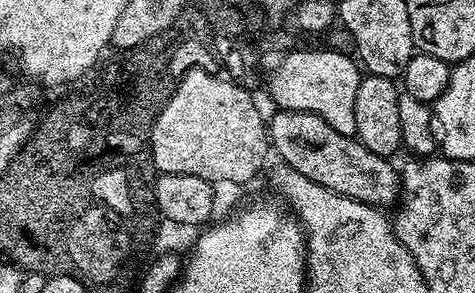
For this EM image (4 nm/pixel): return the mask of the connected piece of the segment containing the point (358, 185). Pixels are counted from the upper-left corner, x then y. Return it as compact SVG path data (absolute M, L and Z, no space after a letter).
M277 110L267 122L269 143L272 151L282 160L285 168L295 170L311 182L331 190L335 194L343 194L347 198L355 198L364 204L372 204L382 210L398 203L401 195L401 174L392 159L371 154L367 146L363 146L352 136L339 134L326 120L310 112L287 112Z

